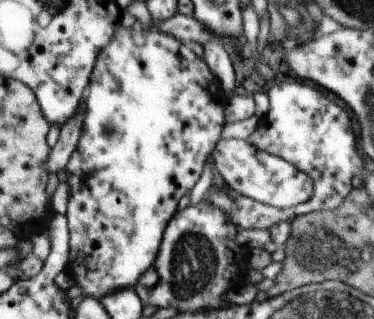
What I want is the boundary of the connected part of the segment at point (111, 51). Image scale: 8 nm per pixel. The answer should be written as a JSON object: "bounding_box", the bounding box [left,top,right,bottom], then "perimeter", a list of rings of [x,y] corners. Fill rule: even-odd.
{"bounding_box":[65,20,229,299],"perimeter":[[[137,20],[131,27],[118,25],[113,38],[109,44],[97,55],[91,76],[90,83],[83,98],[83,111],[81,136],[79,137],[77,148],[69,157],[69,162],[65,167],[67,172],[68,196],[67,218],[69,224],[69,270],[74,277],[74,282],[87,297],[97,299],[124,288],[134,288],[135,284],[145,270],[149,270],[155,262],[161,236],[165,226],[171,222],[171,218],[178,211],[178,204],[185,194],[190,194],[196,182],[199,180],[203,166],[209,156],[212,156],[215,145],[221,140],[225,120],[225,107],[228,104],[229,97],[219,82],[213,76],[212,71],[205,60],[197,56],[191,46],[186,45],[174,36],[165,34],[157,27],[144,28]]]}

